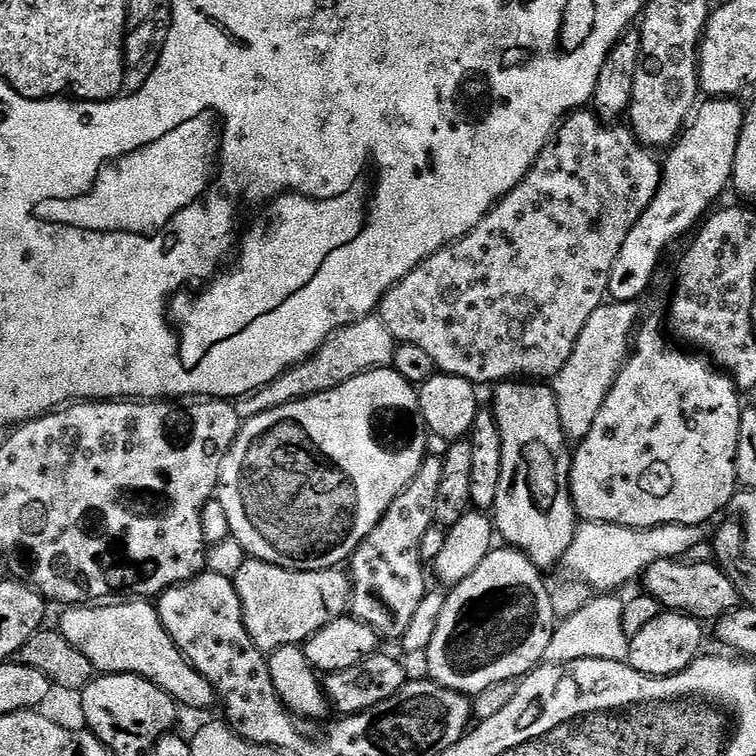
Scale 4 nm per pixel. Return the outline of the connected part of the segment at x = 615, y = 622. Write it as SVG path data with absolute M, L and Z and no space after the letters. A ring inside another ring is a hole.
M596 594L577 613L561 619L548 647L547 659L553 664L608 660L609 665L628 659L629 636L622 630L625 601L616 594Z

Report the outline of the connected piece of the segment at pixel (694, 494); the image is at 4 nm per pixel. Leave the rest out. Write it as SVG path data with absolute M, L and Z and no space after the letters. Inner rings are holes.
M645 315L639 321L638 327L635 329L634 343L631 345L630 355L617 375L612 389L606 394L601 410L598 411L598 416L590 427L590 432L586 434L584 440L575 445L574 451L571 453L570 483L572 485L572 501L576 507L577 517L581 521L590 524L617 524L627 528L657 528L663 524L681 524L682 526L699 524L704 526L707 525L707 520L714 519L731 502L732 495L734 495L734 500L738 492L736 455L738 454L738 426L740 425L742 411L741 393L738 391L732 377L713 367L703 355L693 354L680 346L671 348L668 345L669 337L662 327L661 317L659 320L656 316L647 316Z

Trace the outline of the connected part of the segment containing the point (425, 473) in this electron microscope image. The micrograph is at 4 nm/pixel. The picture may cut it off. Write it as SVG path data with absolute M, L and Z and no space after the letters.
M429 455L418 470L418 474L401 492L400 497L386 510L386 514L378 522L378 526L374 526L374 530L370 530L370 534L360 543L358 550L352 555L350 561L351 615L376 629L381 637L394 636L394 638L400 638L406 631L411 618L414 617L415 610L417 610L426 593L424 560L420 557L420 547L423 546L428 531L434 528L436 499L438 498L438 486L442 486L443 465L444 461L439 455Z

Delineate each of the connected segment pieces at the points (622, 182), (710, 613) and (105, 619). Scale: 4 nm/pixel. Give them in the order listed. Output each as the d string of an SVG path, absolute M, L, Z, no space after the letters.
M577 110L571 113L557 127L548 145L540 151L540 156L532 164L532 169L524 175L524 181L510 194L503 196L486 213L482 222L474 226L472 232L467 232L460 240L448 244L430 258L423 260L414 271L406 274L406 278L402 278L384 295L384 299L380 301L378 317L394 340L402 344L419 346L421 350L426 350L426 354L430 354L439 371L454 374L458 378L466 378L477 386L492 383L495 385L497 382L508 382L513 378L557 377L566 366L586 320L594 310L598 310L605 303L610 270L614 270L614 262L618 258L618 250L622 250L622 242L626 242L626 234L634 230L638 218L642 218L642 214L648 209L650 202L654 202L660 189L662 164L659 159L656 161L657 153L647 144L640 143L631 127L616 127L620 126L609 126L591 110Z
M675 559L659 560L654 562L645 570L642 577L644 583L643 591L653 596L660 604L661 609L669 612L684 612L701 622L715 622L726 613L741 607L742 601L734 582L729 578L727 572L720 567L719 563L712 564L684 564L688 562L677 562Z
M128 598L123 602L93 602L63 609L58 630L74 646L90 658L93 669L100 674L141 676L158 685L177 705L208 708L218 697L210 681L188 661L162 626L155 603L144 598Z

